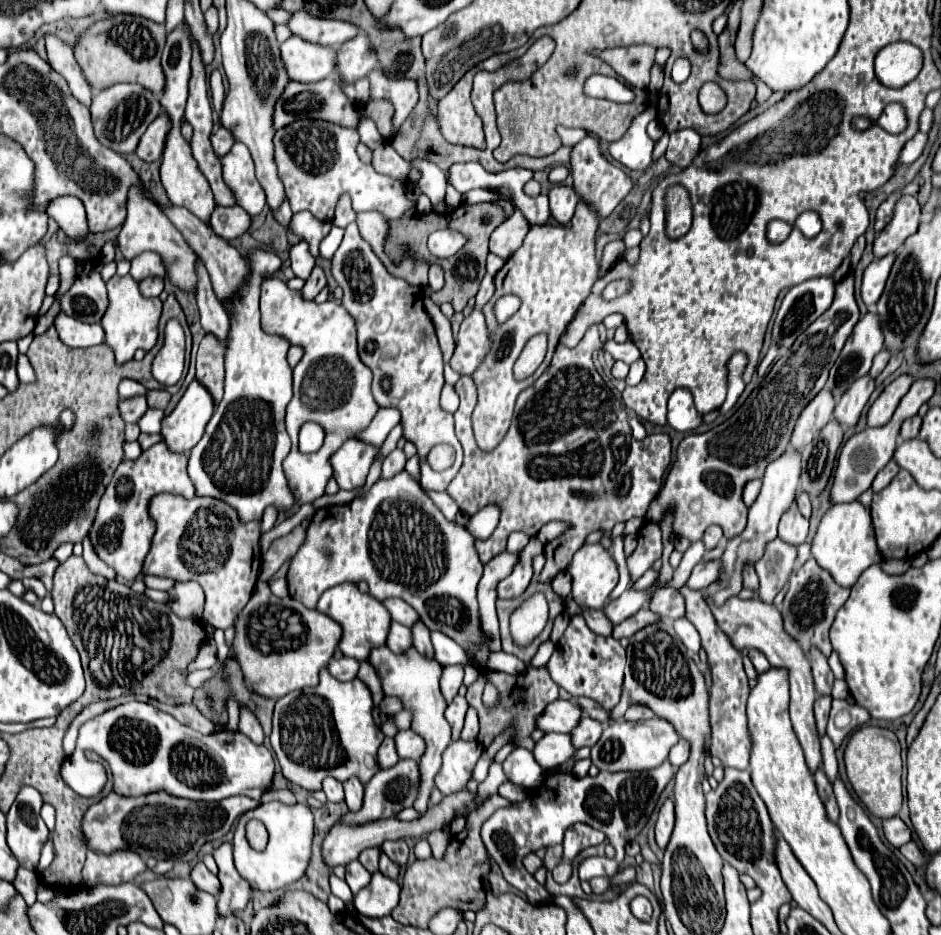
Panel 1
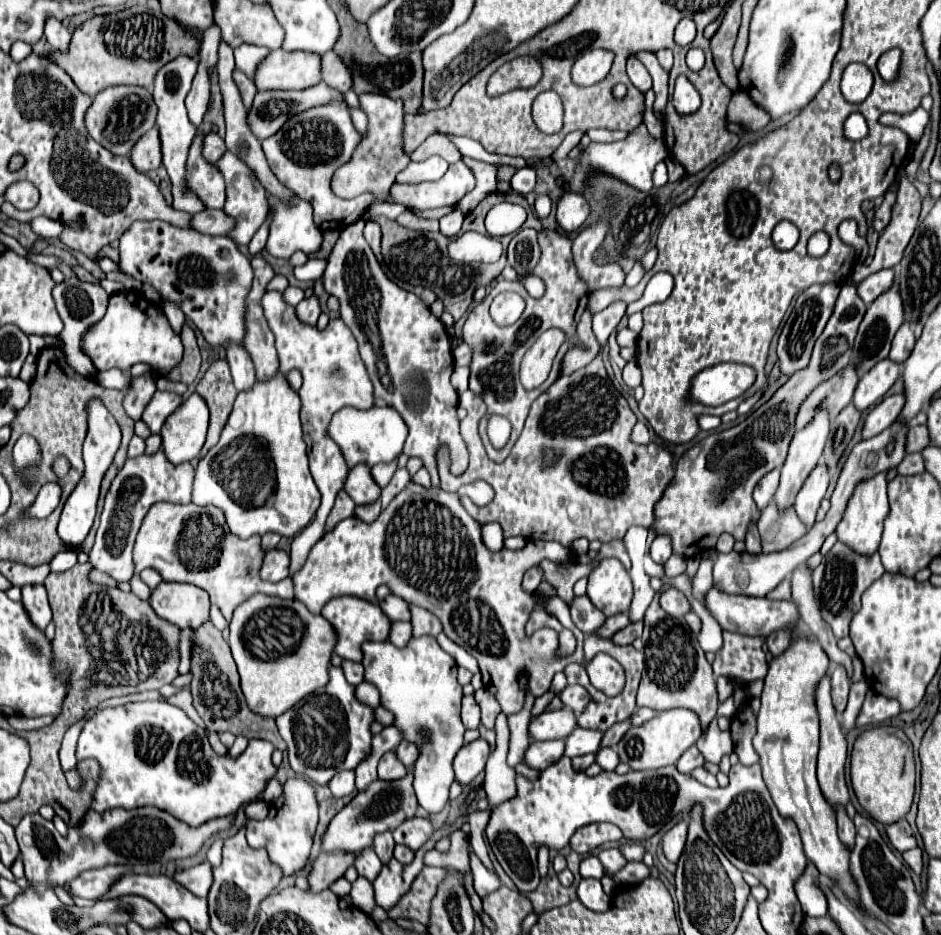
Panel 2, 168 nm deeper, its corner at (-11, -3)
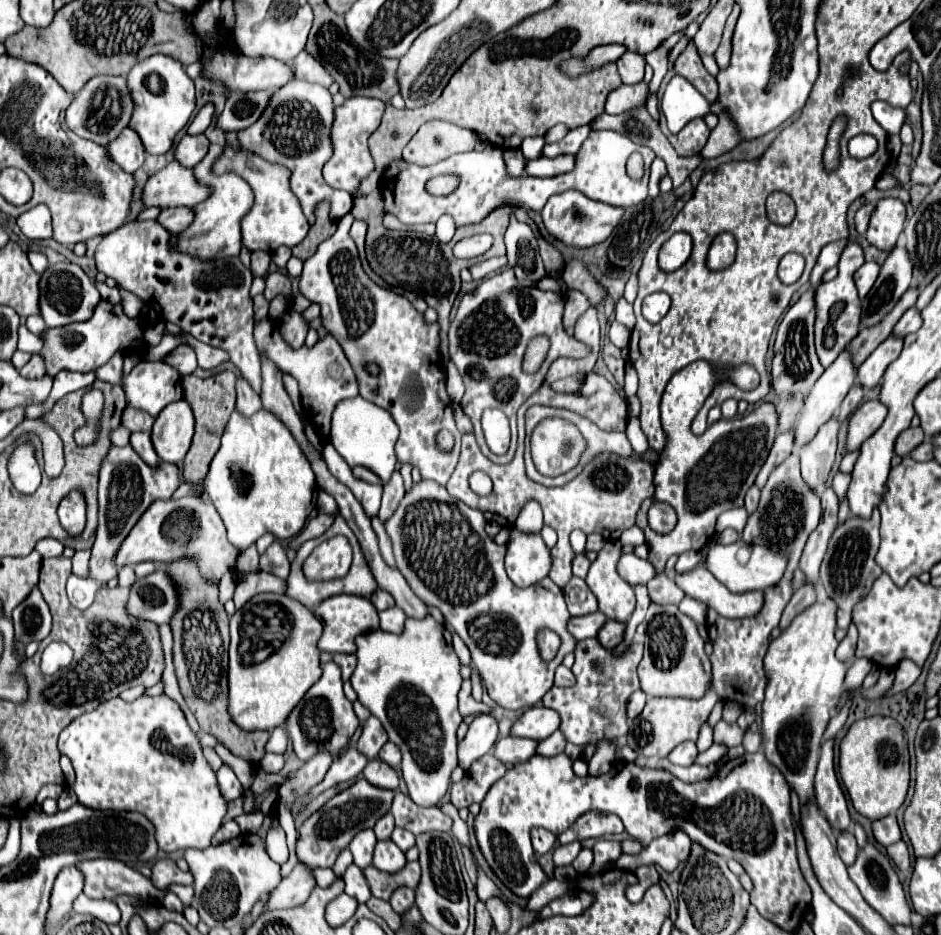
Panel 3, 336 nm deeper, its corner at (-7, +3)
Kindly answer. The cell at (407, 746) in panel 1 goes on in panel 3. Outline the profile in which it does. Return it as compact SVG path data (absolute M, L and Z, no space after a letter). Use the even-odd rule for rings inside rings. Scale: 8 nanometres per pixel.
M385 743L383 745L383 749L379 751L379 759L383 759L387 765L391 765L391 767L399 767L399 763L401 763L401 751L395 747L395 745L391 745L391 743Z

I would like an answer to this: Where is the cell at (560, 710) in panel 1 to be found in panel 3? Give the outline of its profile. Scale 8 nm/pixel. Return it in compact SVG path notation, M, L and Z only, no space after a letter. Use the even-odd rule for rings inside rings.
M535 705L527 709L511 727L513 737L523 737L523 739L533 739L533 741L543 741L551 733L557 731L559 717L551 709L545 709L543 705Z

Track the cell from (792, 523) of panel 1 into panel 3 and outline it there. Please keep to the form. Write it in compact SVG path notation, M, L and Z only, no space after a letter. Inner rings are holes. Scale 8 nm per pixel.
M833 415L825 425L819 427L817 435L799 449L801 475L805 477L805 483L813 485L813 489L817 491L825 489L825 481L835 461L837 431L839 431L839 421L837 415Z

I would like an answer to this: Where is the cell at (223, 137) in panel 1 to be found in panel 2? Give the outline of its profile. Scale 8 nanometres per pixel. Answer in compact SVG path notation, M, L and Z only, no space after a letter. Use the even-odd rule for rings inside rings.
M209 133L209 135L205 137L203 155L205 155L205 159L209 159L209 163L217 163L217 161L223 157L225 151L227 151L225 141L223 141L217 133Z

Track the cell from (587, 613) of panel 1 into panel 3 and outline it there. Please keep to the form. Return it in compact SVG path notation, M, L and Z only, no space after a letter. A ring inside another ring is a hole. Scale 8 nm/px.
M573 577L563 587L563 593L565 593L565 601L567 601L567 607L569 607L569 613L573 617L579 617L579 615L587 615L587 613L597 611L597 599L589 591L589 587L587 587L587 583L583 579Z

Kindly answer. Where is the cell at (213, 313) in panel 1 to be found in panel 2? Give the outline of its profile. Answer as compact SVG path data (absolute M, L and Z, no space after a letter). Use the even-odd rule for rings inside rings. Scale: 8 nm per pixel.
M229 343L225 347L225 353L227 353L227 363L231 367L231 375L233 375L237 391L249 389L255 383L255 367L247 349L243 345Z

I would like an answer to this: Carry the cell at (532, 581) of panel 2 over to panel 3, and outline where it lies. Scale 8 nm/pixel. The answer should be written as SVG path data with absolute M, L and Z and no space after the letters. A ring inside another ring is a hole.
M513 527L507 543L505 569L519 587L529 587L545 579L551 569L551 553L543 537L539 533L521 533Z

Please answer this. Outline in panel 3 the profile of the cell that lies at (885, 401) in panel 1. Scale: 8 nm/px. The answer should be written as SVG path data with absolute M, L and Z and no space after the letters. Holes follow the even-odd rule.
M869 401L863 403L849 419L849 429L847 429L847 451L857 451L865 439L869 439L877 427L881 427L883 419L887 415L885 405L879 401Z

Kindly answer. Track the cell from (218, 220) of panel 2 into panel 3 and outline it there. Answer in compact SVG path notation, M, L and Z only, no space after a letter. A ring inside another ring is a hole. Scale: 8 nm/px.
M163 209L157 217L157 221L169 231L169 233L181 233L181 229L185 229L185 225L189 225L189 221L193 219L193 211L191 209Z

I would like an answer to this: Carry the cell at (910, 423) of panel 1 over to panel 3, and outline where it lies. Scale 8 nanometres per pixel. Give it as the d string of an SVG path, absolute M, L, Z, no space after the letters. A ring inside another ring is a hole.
M911 427L909 431L901 433L897 437L897 443L895 443L895 455L899 457L905 457L909 455L919 443L925 441L925 435L923 435L923 429L921 427Z

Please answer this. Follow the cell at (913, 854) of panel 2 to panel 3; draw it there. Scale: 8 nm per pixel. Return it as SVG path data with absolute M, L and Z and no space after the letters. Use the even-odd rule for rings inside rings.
M897 841L893 845L887 847L887 855L893 859L893 863L899 867L899 869L909 869L911 867L911 859L909 859L909 849L903 841Z

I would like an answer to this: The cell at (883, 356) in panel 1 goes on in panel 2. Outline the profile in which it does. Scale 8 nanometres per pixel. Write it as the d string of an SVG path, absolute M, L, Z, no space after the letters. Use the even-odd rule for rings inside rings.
M903 323L893 339L893 345L891 345L891 353L889 353L889 359L893 359L895 363L903 363L911 351L915 347L915 337L913 337L913 331L911 331L911 325L909 323Z

